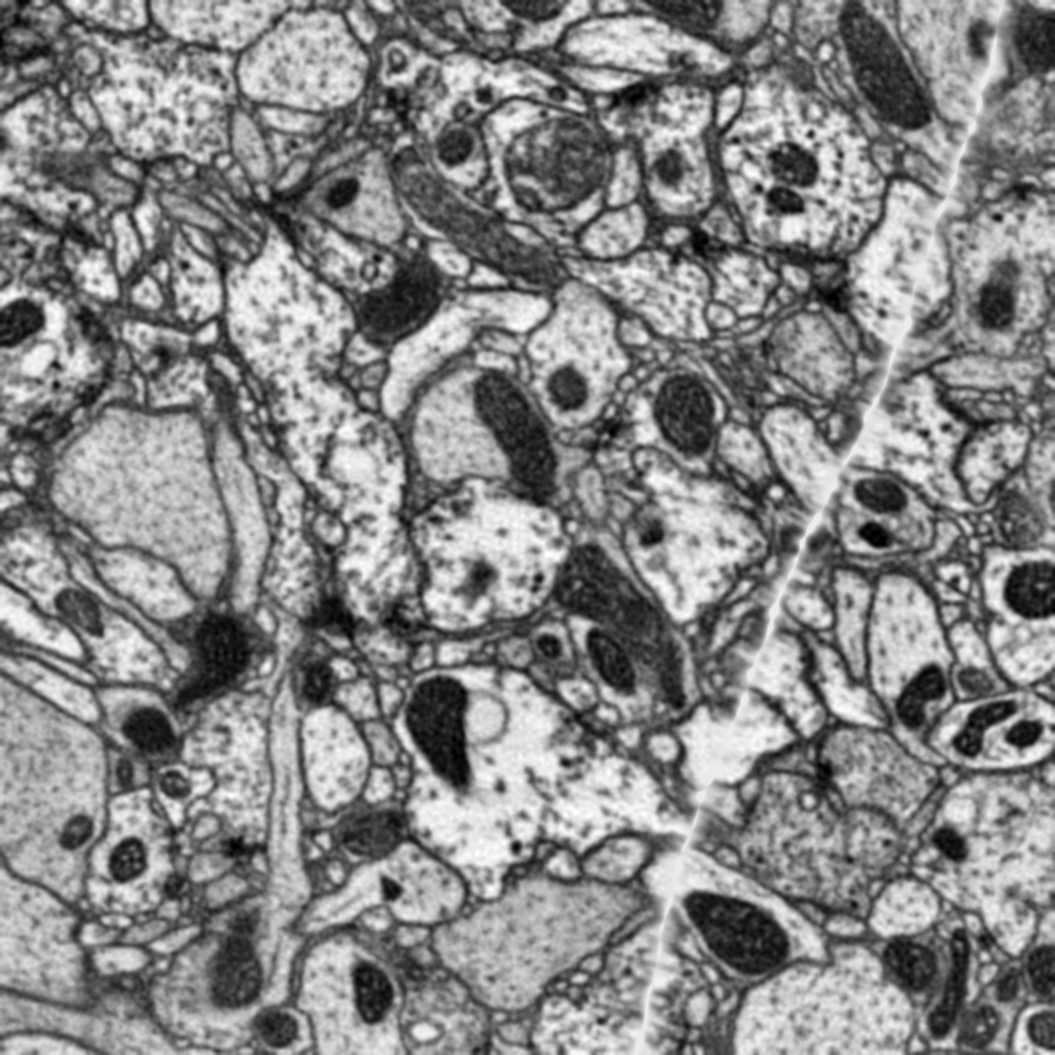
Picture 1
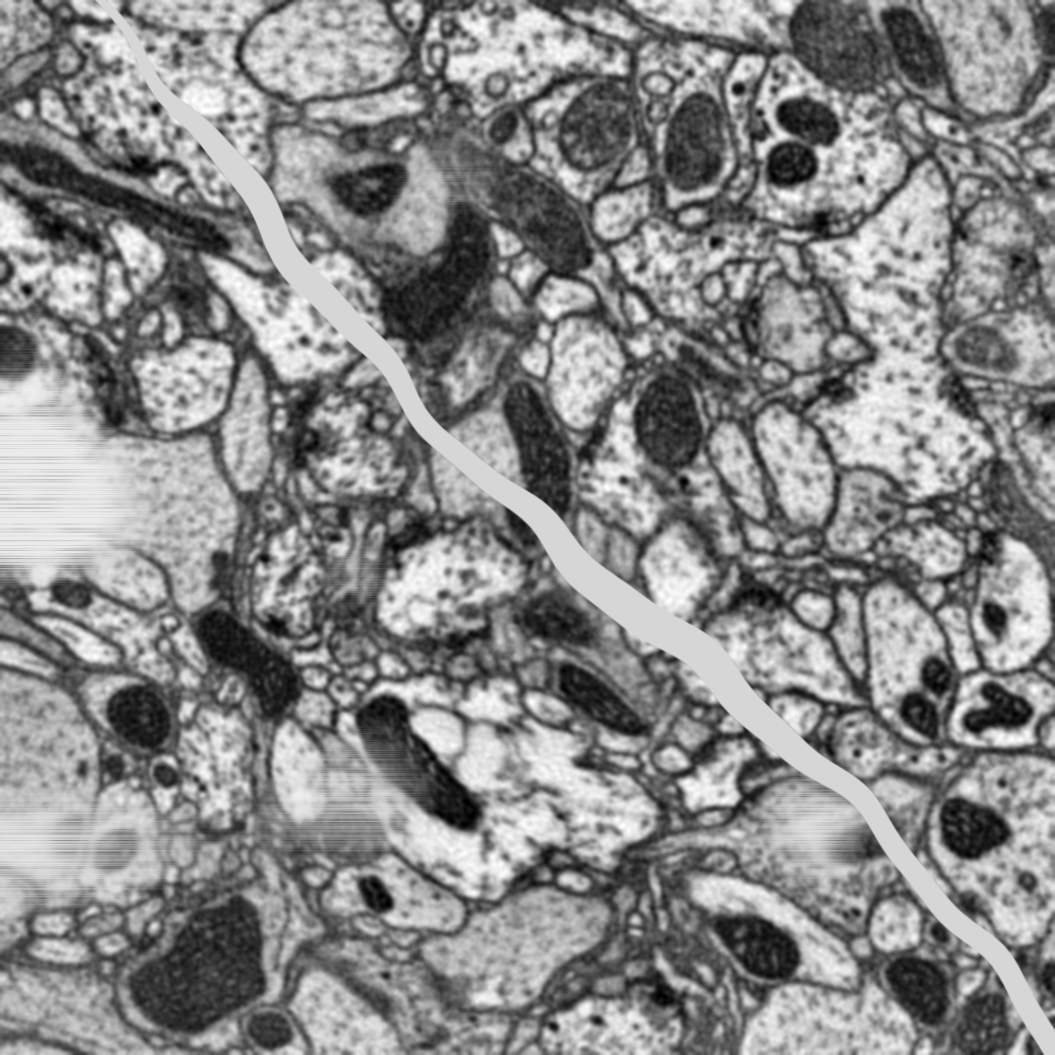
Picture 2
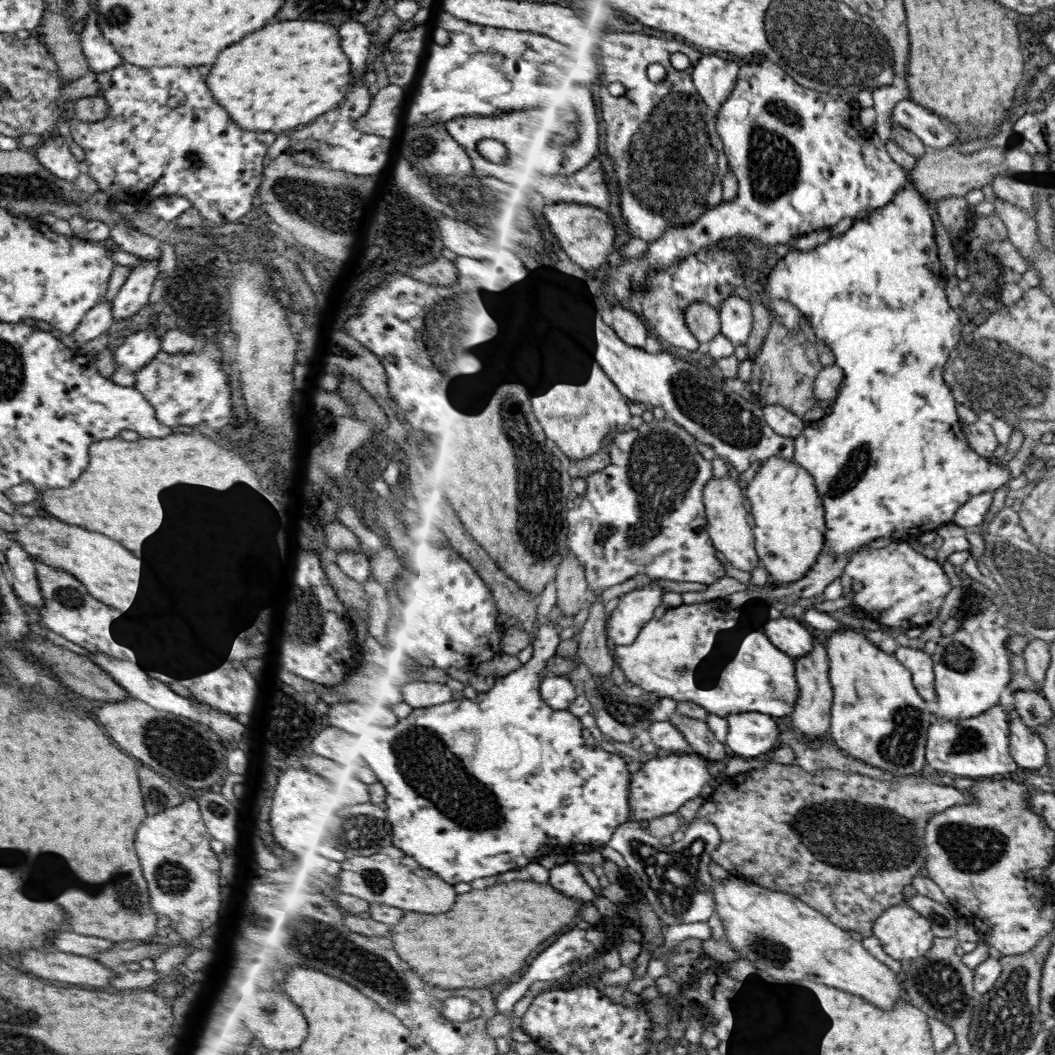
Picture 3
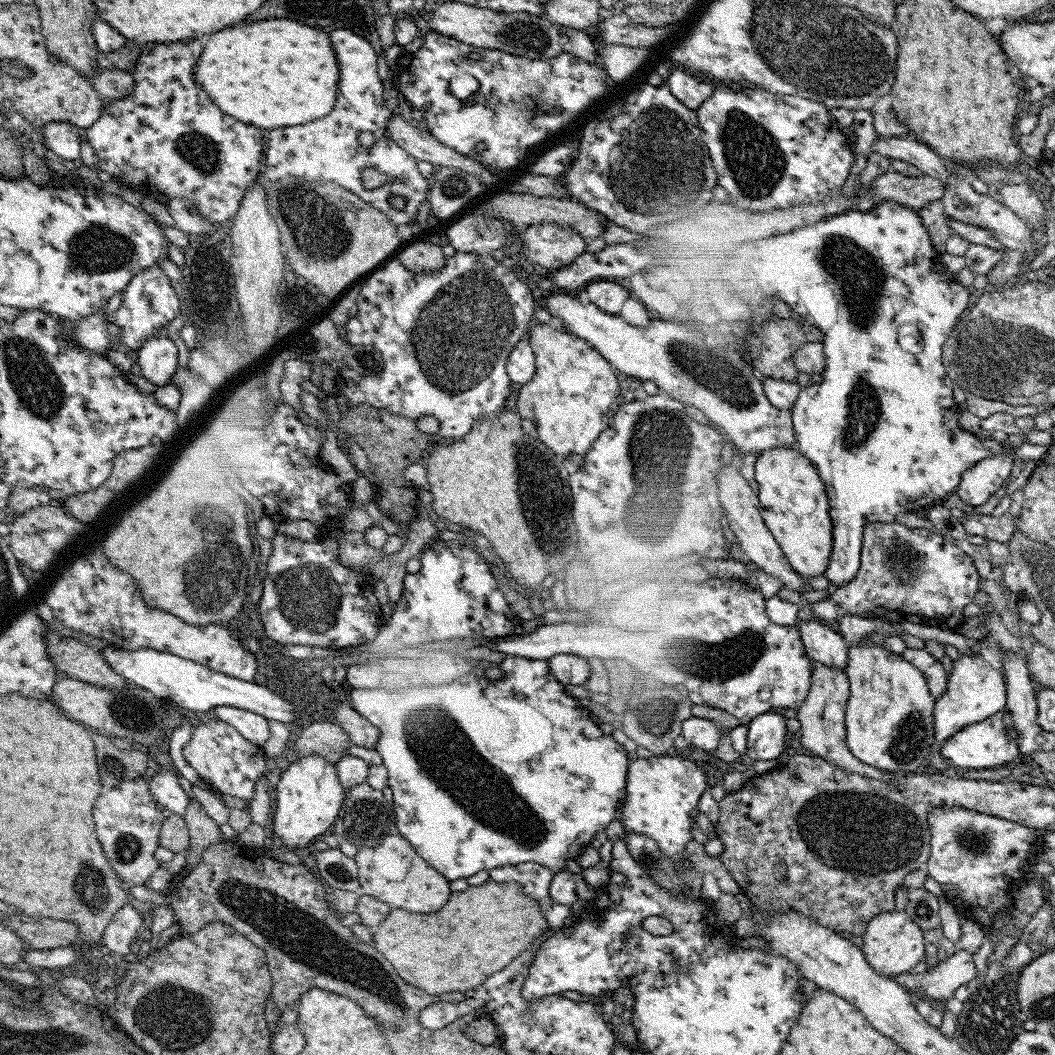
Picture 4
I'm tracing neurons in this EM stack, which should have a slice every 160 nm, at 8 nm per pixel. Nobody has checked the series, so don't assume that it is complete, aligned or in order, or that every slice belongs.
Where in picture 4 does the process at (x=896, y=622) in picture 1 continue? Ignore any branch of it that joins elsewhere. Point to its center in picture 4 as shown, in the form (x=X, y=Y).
(x=889, y=721)

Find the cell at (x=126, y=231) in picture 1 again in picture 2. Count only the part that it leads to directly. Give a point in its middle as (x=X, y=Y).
(x=115, y=296)

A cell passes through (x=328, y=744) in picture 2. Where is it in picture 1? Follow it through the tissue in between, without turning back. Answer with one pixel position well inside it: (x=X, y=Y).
(x=385, y=750)

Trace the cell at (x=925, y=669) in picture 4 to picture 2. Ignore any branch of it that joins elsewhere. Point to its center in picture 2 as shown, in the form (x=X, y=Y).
(x=953, y=617)

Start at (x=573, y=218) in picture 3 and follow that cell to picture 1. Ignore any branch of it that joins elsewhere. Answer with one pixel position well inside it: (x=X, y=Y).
(x=619, y=232)

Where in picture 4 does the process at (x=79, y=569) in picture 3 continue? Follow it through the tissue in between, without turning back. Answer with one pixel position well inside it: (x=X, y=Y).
(x=50, y=540)

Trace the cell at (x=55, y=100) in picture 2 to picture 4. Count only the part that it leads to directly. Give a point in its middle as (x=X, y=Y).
(x=63, y=138)

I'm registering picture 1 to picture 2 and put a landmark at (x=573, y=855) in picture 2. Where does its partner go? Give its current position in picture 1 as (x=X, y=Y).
(x=570, y=852)

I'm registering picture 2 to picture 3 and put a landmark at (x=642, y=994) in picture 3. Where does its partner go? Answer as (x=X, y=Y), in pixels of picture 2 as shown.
(x=654, y=1007)

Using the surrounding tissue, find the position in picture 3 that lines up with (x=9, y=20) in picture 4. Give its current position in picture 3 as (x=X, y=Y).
(x=3, y=50)

